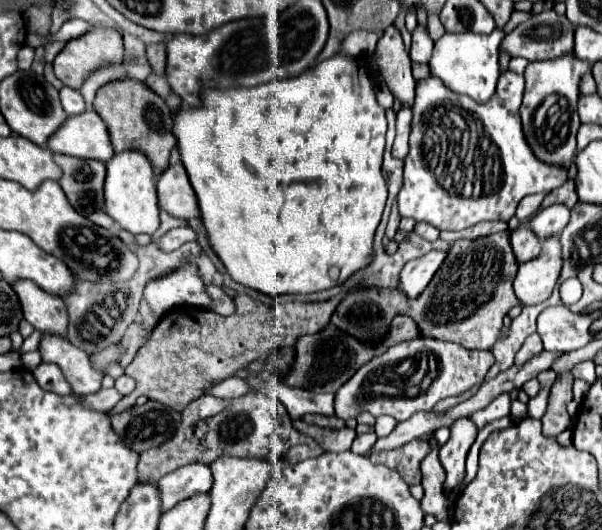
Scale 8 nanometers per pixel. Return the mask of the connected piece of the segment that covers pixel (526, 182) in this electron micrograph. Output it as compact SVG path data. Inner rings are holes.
M504 71L500 75L496 93L486 103L476 103L466 95L450 91L434 75L416 81L416 99L412 105L412 131L408 137L410 151L404 159L404 187L398 193L400 217L426 221L440 231L462 231L482 221L510 221L522 197L532 193L550 193L566 181L566 169L540 163L532 155L532 151L528 151L528 143L524 143L524 133L518 115L522 93L524 77L512 71ZM442 141L448 141L448 145L456 149L456 163L450 163L450 159L442 163L440 153L436 153L438 149L442 151Z

